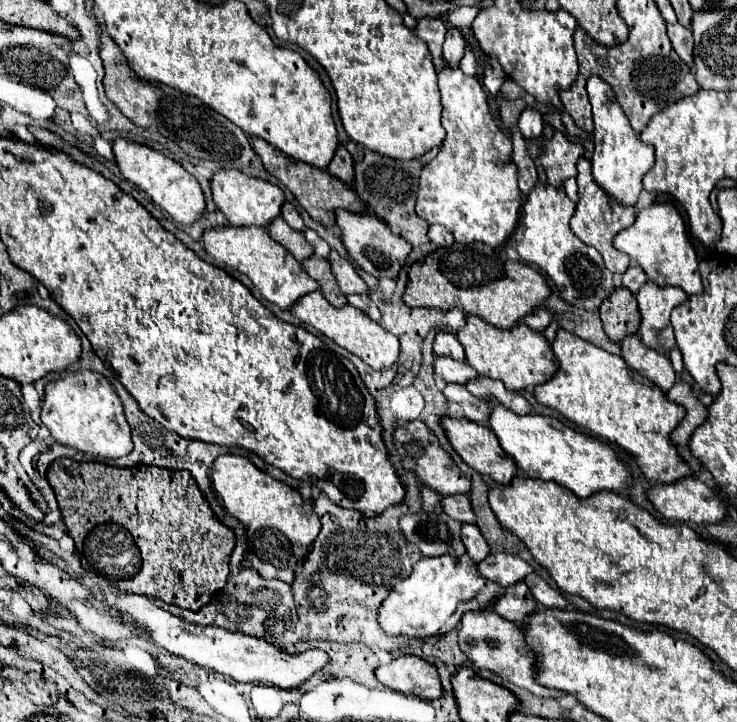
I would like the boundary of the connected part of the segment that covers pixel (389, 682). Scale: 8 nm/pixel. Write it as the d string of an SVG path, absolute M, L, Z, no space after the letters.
M403 655L389 665L381 665L375 675L383 685L405 695L417 695L423 699L441 699L443 695L435 665L415 655Z

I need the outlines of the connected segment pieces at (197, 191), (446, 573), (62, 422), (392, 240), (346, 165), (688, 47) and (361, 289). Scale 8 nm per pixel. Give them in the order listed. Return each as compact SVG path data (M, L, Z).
M123 137L115 139L111 145L115 153L115 163L121 169L123 177L141 187L161 209L165 209L173 217L173 221L177 221L179 225L191 225L205 213L205 199L197 179L187 173L177 161L163 155L161 151L149 149L147 145Z
M441 555L441 557L433 557L433 559L421 557L417 561L417 565L413 567L413 573L407 579L403 579L397 587L393 587L391 593L387 595L387 599L381 603L381 609L377 609L377 623L383 629L383 633L389 637L407 635L413 639L425 639L425 637L445 635L459 623L459 619L465 611L479 611L485 605L489 605L495 597L499 597L501 593L503 593L503 587L483 579L477 573L475 561L469 555L461 555L461 557Z
M77 371L47 383L41 421L51 431L55 441L87 455L119 459L129 455L133 449L131 427L123 415L121 399L109 387L107 379L95 371Z
M337 209L335 211L335 225L341 229L341 243L347 249L347 255L353 263L357 263L363 271L367 271L373 277L389 277L395 279L399 269L403 267L411 245L399 237L397 233L393 233L385 223L381 223L381 219L377 219L375 215L369 213L351 213L345 209Z
M343 145L337 147L335 157L333 157L333 161L329 163L327 171L329 171L333 177L337 177L337 179L341 179L341 181L345 181L345 183L353 183L353 159L351 159L351 155L347 153L347 149L345 149Z
M673 23L673 25L667 25L667 35L669 35L669 39L671 39L673 49L677 51L677 55L689 67L693 67L693 37L691 37L691 31L685 29L679 23Z
M331 251L327 261L329 261L331 271L333 271L335 279L337 279L339 289L341 289L345 295L349 295L349 293L367 293L369 287L363 283L363 279L355 273L353 265L351 265L345 257L341 257L337 251Z

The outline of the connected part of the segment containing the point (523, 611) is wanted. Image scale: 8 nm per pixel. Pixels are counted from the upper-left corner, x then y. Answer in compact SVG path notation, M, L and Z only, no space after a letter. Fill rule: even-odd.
M521 581L521 583L515 583L513 587L507 587L505 595L501 595L501 599L497 599L497 603L493 603L489 611L495 611L497 615L501 615L507 621L523 623L525 617L533 613L535 609L537 609L535 599L529 593L527 585Z

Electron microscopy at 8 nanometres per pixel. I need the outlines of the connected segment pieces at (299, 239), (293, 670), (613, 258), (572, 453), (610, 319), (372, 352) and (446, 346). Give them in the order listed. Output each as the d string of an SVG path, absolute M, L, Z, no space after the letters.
M275 217L275 219L269 223L267 231L269 231L271 239L275 239L275 243L287 247L287 251L289 251L295 259L303 261L303 259L311 257L313 249L311 249L311 245L305 241L303 233L301 233L301 231L293 231L281 217Z
M119 593L113 603L121 613L129 615L137 623L137 627L145 627L151 633L151 639L155 645L161 645L169 653L181 655L201 667L229 675L239 683L257 683L259 681L259 683L269 683L283 691L289 691L289 689L301 687L313 673L321 671L329 663L329 657L325 655L325 651L319 651L319 649L309 649L303 653L287 653L287 651L277 649L275 645L267 643L265 639L249 637L239 631L233 633L233 631L213 627L213 625L201 627L195 623L187 623L185 619L179 619L179 617L167 613L165 609L157 607L145 595Z
M581 157L581 159L577 161L577 173L579 173L579 175L577 175L579 203L577 203L575 215L573 215L573 219L571 219L571 229L573 229L573 233L575 233L583 243L595 247L595 249L603 255L605 265L609 267L611 273L621 275L621 273L629 267L629 255L625 255L625 253L621 253L621 251L617 251L617 249L613 247L613 237L615 237L619 231L623 231L625 227L633 225L633 221L635 221L635 211L633 211L631 207L621 207L615 199L607 197L607 193L605 193L601 187L597 187L597 183L595 183L593 177L591 177L591 163L589 163L589 159Z
M487 399L487 403L491 407L487 427L495 433L503 451L515 459L515 465L521 475L543 481L555 481L571 489L577 497L589 497L603 489L621 493L629 487L629 469L601 439L577 433L575 429L563 425L553 417L543 417L535 413L517 415L493 399Z
M617 287L609 295L609 299L605 299L605 303L601 305L599 315L603 321L605 335L615 343L625 339L627 335L637 333L639 309L637 309L637 301L629 289Z
M321 291L307 293L301 297L293 307L289 309L299 321L315 327L321 331L325 337L333 339L339 347L353 351L359 359L363 359L371 369L389 369L399 355L399 341L395 335L387 333L379 323L373 323L363 311L357 311L357 308L347 304L341 309L335 309L329 305L329 301L321 295Z
M439 331L435 341L433 341L433 351L437 355L449 355L457 361L465 361L465 355L463 355L463 347L461 343L457 341L457 337L449 331Z

